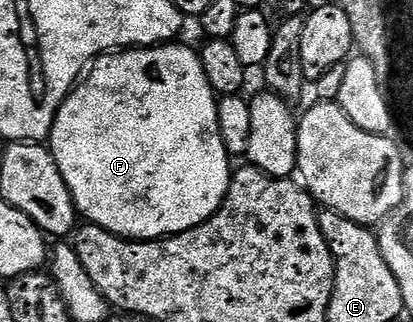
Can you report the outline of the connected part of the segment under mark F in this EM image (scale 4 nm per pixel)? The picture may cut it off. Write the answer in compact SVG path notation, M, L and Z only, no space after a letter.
M163 44L145 48L127 48L94 59L88 73L70 91L64 104L56 112L56 120L50 129L48 149L60 168L60 176L64 176L64 184L68 184L70 195L79 215L87 223L104 228L109 234L115 234L135 242L156 242L160 238L170 238L174 234L188 232L192 228L204 224L220 209L230 187L232 158L227 154L224 140L220 136L218 98L208 84L208 76L204 76L199 51L197 49L189 50L186 46L178 45Z

